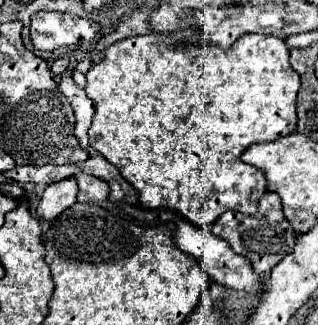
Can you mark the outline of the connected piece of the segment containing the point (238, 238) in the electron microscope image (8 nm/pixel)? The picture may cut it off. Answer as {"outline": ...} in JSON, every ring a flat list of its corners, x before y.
{"outline":[[265,192,259,200,259,210,253,216,243,216,239,212,225,212,221,214,221,218,213,224,211,232,219,238,223,238,225,242,229,242,229,246,237,252,247,256,253,262,253,270,257,274,269,274,277,262,281,262,281,258,285,258,285,254,289,254,289,250,293,250,295,246,295,230,289,226,285,214,283,214,283,206,281,200,277,198,277,194,273,192]]}

